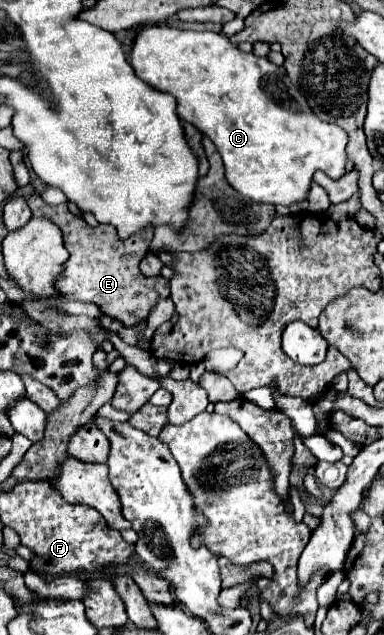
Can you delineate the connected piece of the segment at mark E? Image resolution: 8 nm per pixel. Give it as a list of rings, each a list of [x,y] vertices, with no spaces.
[[[29,195],[27,203],[33,211],[33,217],[47,217],[63,231],[63,241],[69,249],[65,273],[57,281],[57,289],[63,293],[63,297],[95,303],[103,315],[113,317],[125,327],[137,331],[141,343],[149,313],[161,297],[169,297],[169,281],[165,277],[147,277],[139,271],[139,261],[145,257],[153,239],[153,227],[145,227],[131,237],[121,239],[113,225],[91,227],[83,221],[83,217],[73,215],[67,209],[67,203],[51,207],[39,195]]]

